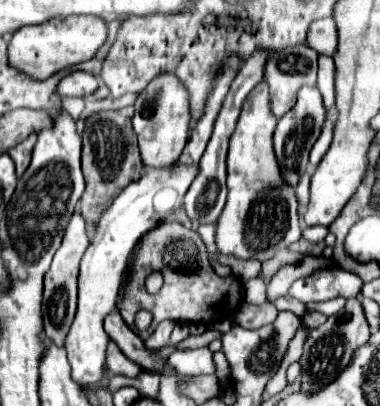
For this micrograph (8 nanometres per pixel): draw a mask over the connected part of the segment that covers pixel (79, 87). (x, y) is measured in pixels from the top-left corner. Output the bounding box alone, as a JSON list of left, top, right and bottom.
[56,72,98,98]

